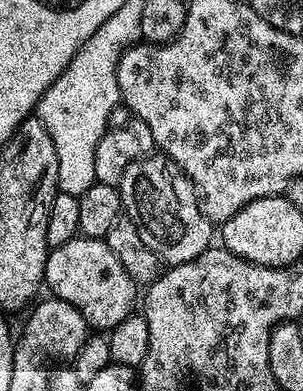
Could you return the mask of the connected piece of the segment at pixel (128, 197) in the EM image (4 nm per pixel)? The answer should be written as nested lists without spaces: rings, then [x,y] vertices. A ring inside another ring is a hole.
[[[166,155],[142,157],[140,161],[134,161],[129,167],[125,167],[125,175],[121,175],[117,188],[119,198],[123,200],[126,220],[134,223],[141,239],[145,239],[145,247],[149,247],[149,251],[159,256],[160,262],[168,266],[189,263],[197,259],[197,255],[201,255],[212,244],[212,222],[208,221],[207,216],[199,209],[199,202],[190,184],[184,180],[177,163],[173,163]]]

